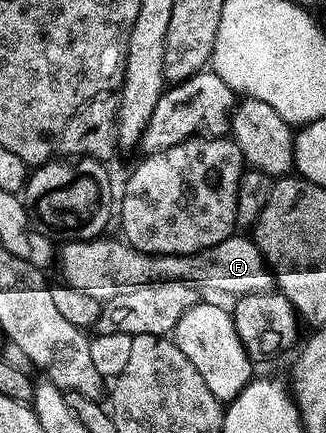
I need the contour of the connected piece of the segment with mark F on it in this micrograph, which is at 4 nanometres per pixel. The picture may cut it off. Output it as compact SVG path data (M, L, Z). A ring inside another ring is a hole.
M232 234L217 242L217 246L209 246L200 252L194 252L188 256L177 254L165 254L164 256L152 256L150 252L139 252L122 239L107 240L108 238L96 238L94 240L71 240L57 256L57 264L63 267L63 276L68 285L80 290L96 290L102 284L110 280L116 280L119 286L134 286L136 284L150 284L156 280L185 280L196 285L208 284L219 292L232 292L232 297L238 298L247 295L248 292L265 292L272 287L271 272L268 261L263 259L263 251L255 245L250 235L239 236Z

